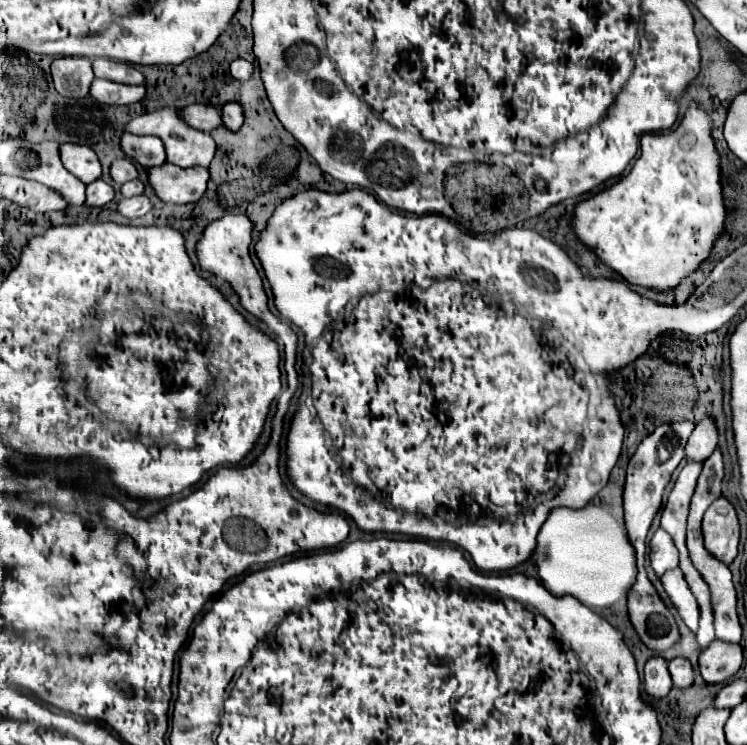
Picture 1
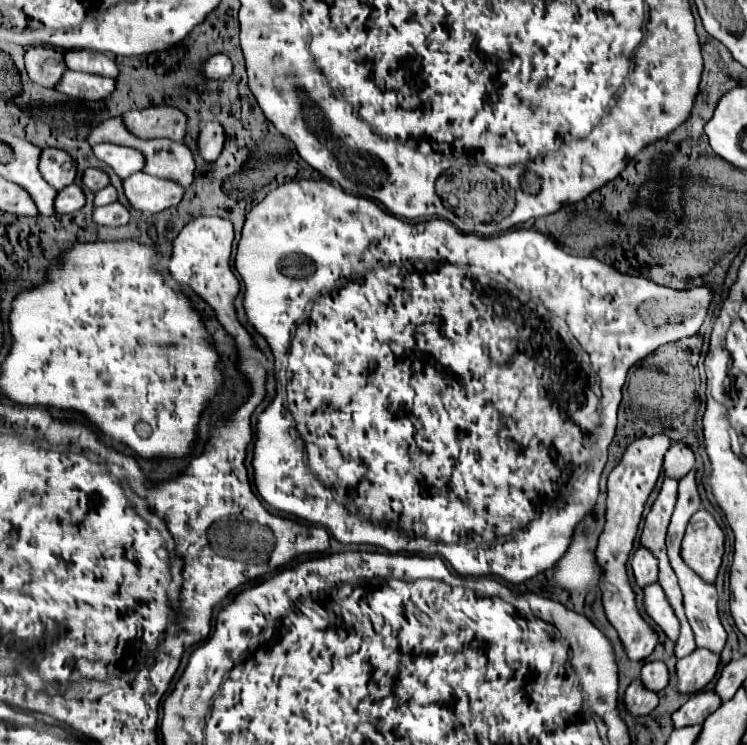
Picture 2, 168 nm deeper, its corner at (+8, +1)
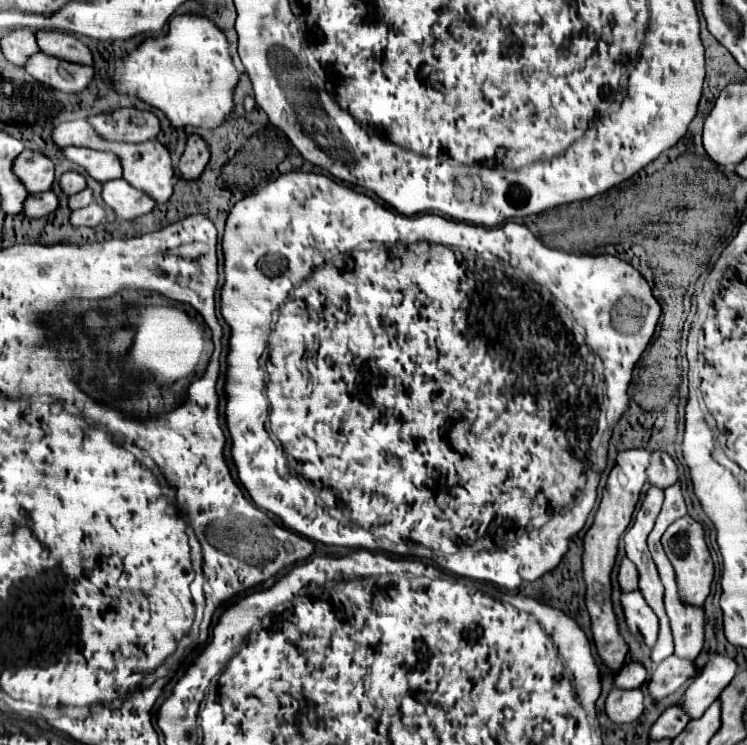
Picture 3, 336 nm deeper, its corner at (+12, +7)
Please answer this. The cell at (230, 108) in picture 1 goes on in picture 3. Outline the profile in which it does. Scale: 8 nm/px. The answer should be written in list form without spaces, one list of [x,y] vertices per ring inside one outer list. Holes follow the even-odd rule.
[[[190,135],[186,141],[186,149],[178,163],[178,177],[184,179],[196,179],[202,175],[204,167],[210,161],[210,149],[206,141],[200,135]]]

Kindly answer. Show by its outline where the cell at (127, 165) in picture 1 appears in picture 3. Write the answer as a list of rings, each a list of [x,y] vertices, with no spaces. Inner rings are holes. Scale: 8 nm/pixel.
[[[68,171],[68,173],[64,173],[62,179],[60,179],[60,187],[62,187],[62,191],[64,191],[66,195],[80,193],[86,185],[88,185],[88,183],[86,183],[86,177],[84,177],[82,173],[78,173],[78,171]]]

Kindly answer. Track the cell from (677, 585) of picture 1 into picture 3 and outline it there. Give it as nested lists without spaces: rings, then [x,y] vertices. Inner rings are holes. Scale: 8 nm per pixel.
[[[636,589],[622,595],[622,607],[626,615],[626,623],[634,633],[640,633],[644,637],[644,643],[648,647],[654,647],[658,637],[658,617],[646,603],[644,595]]]

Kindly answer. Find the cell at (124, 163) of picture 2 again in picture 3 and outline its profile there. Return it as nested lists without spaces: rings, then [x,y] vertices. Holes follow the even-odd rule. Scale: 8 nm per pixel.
[[[66,147],[64,157],[84,167],[88,175],[92,175],[102,183],[122,177],[122,163],[120,163],[120,157],[116,157],[116,153],[94,151],[86,147]]]

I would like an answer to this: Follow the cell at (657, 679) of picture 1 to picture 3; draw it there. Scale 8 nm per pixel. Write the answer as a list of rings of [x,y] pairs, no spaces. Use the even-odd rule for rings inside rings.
[[[612,689],[606,699],[606,713],[614,723],[630,723],[642,715],[644,693],[640,689]]]

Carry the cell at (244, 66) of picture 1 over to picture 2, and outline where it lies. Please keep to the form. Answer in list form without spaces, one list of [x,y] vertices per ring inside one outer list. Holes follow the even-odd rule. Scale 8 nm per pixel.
[[[216,53],[202,63],[200,71],[206,79],[228,79],[232,75],[232,61],[226,55]]]

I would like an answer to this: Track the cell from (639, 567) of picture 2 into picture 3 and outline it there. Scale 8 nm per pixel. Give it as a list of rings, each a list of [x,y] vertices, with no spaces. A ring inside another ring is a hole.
[[[622,559],[620,571],[618,571],[618,581],[620,581],[622,591],[626,591],[626,593],[632,589],[638,589],[638,571],[630,559]]]

